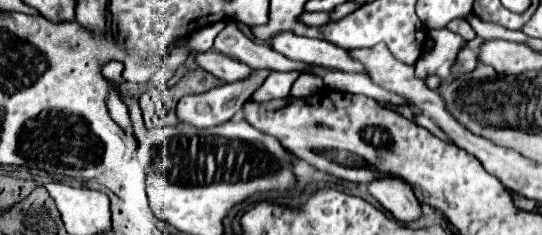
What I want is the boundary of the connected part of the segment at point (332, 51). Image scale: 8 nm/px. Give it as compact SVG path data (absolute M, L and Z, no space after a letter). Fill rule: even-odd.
M279 32L269 40L271 50L283 54L289 60L305 62L305 64L319 64L319 66L331 66L341 72L363 72L363 66L351 56L347 56L347 50L327 42L327 40L315 40L297 36L293 32Z

